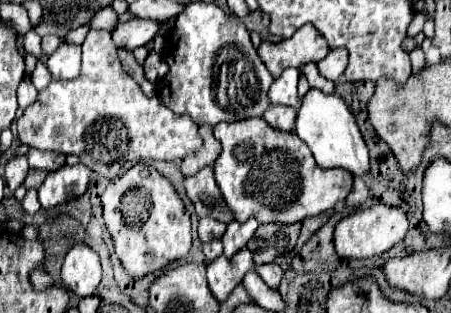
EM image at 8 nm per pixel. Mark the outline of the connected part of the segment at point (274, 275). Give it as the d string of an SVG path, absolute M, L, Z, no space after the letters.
M277 263L259 265L259 267L257 267L257 273L259 273L259 277L261 277L269 287L273 287L273 289L279 287L279 281L281 281L281 277L283 277L283 269L281 269Z

